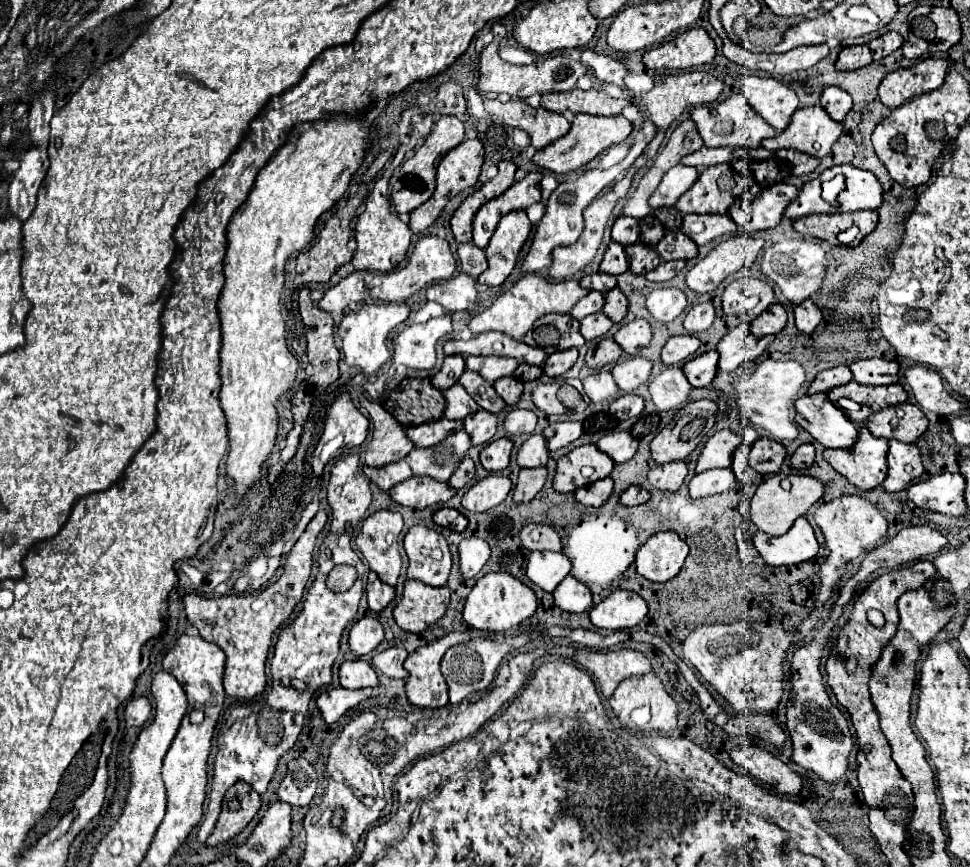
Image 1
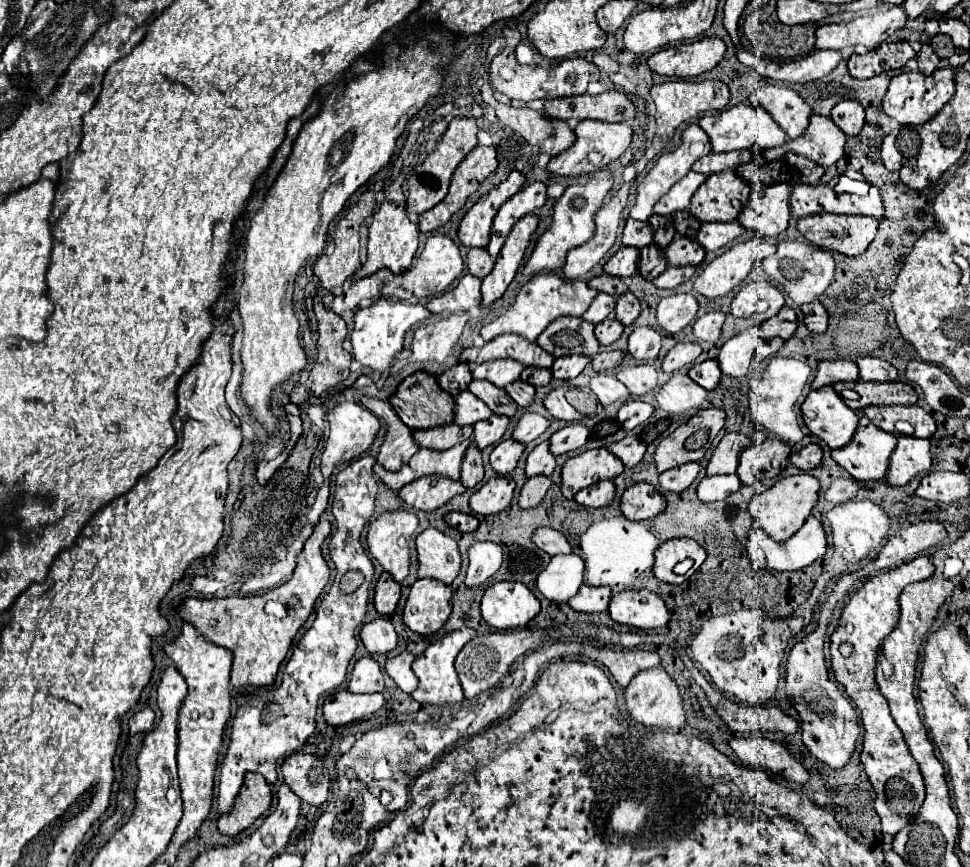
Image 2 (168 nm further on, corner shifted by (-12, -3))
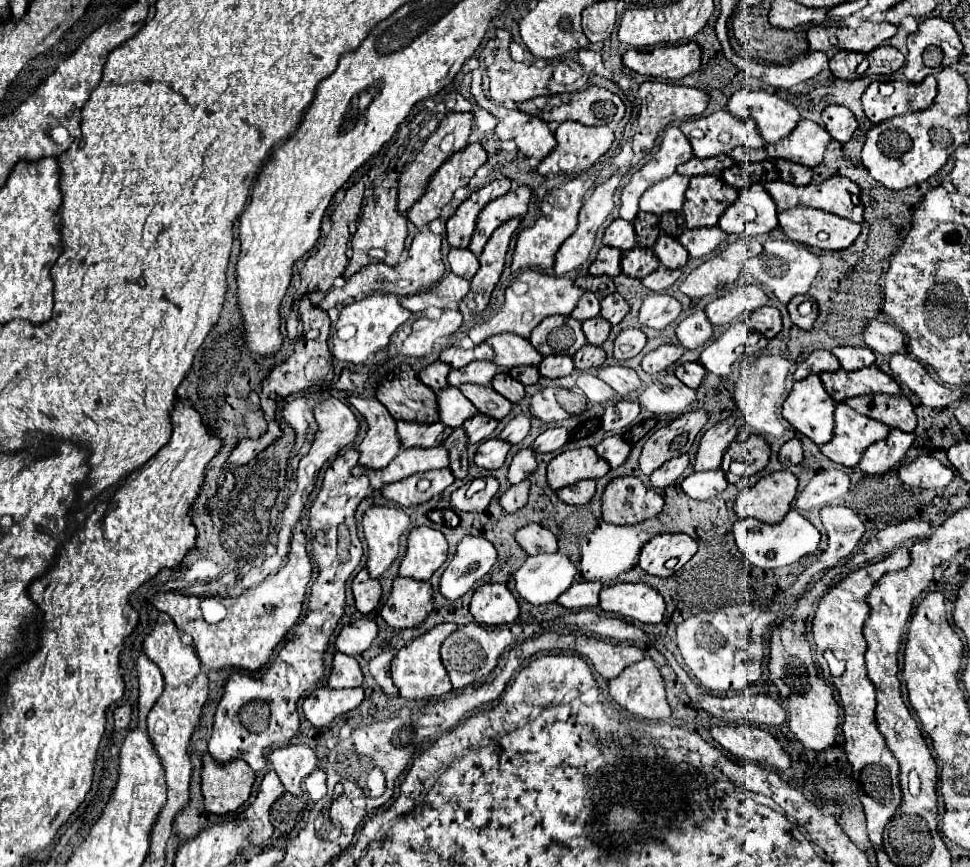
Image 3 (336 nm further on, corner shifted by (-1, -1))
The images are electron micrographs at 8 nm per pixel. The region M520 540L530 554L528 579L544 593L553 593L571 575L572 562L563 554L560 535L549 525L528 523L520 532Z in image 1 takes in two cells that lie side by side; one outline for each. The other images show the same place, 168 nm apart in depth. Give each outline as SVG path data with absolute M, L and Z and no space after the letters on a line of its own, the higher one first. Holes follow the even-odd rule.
M528 523L520 532L520 540L529 552L563 551L560 535L549 525Z
M535 551L529 554L526 574L544 593L553 593L571 575L572 562L561 552Z

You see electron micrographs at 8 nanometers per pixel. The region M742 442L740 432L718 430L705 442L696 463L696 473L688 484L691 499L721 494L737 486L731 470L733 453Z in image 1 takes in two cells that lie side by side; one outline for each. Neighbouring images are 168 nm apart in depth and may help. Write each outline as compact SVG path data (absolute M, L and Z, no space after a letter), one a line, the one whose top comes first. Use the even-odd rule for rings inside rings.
M730 429L718 430L705 442L696 463L696 472L731 468L733 453L741 442L740 432L734 433Z
M731 468L712 469L696 473L688 484L691 499L721 494L737 486L736 475Z

